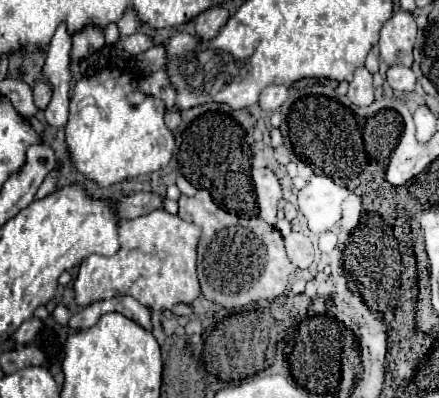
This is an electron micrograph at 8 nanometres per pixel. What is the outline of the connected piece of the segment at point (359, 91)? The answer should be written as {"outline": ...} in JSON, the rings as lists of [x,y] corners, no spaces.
{"outline":[[[358,68],[354,72],[354,80],[348,88],[348,98],[356,106],[368,106],[374,102],[374,88],[372,88],[372,74],[366,68]]]}

